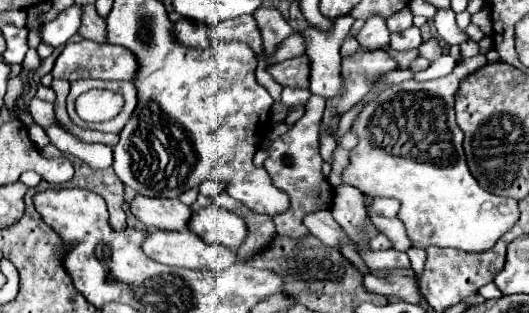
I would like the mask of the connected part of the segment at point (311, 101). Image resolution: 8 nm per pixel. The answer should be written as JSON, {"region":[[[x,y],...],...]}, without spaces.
{"region":[[[312,94],[306,102],[304,116],[288,130],[288,134],[278,140],[272,140],[268,146],[262,146],[268,152],[268,158],[264,162],[266,172],[270,174],[274,186],[278,186],[290,196],[290,208],[286,210],[286,214],[274,216],[272,220],[280,234],[288,234],[292,238],[308,234],[308,230],[302,224],[304,214],[332,206],[332,188],[322,180],[322,158],[318,152],[318,126],[322,120],[324,106],[326,100]]]}

